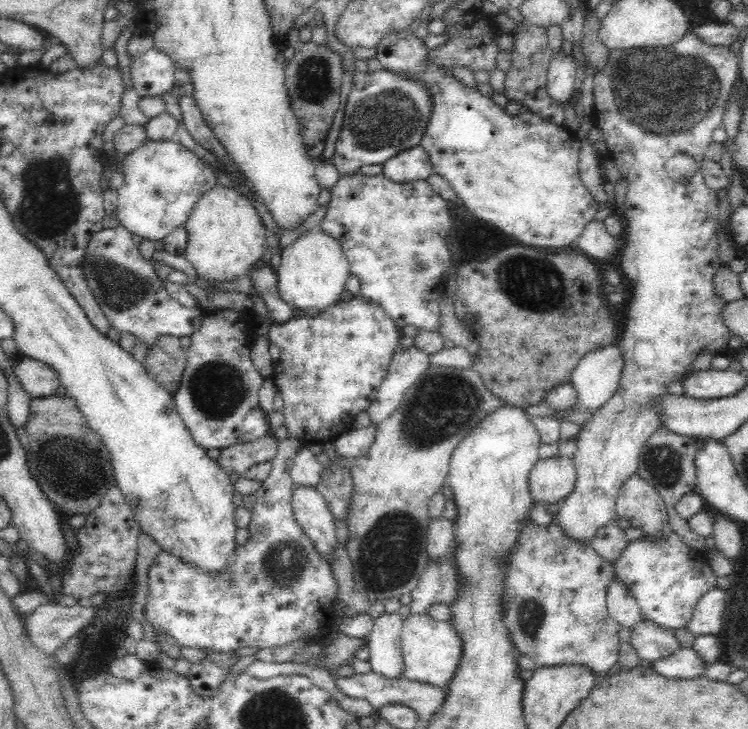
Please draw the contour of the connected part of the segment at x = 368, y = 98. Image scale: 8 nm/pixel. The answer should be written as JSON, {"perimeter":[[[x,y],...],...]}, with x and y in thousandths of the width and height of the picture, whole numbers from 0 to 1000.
{"perimeter":[[[513,93],[472,102],[461,160],[443,221],[456,241],[477,239],[489,226],[508,225],[533,209],[563,198],[578,137],[560,112]]]}

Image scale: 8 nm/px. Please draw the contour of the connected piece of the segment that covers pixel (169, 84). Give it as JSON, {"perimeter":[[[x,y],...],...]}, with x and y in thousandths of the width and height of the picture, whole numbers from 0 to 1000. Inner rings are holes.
{"perimeter":[[[203,64],[175,82],[174,104],[187,133],[214,133],[233,121],[231,82],[218,70]]]}

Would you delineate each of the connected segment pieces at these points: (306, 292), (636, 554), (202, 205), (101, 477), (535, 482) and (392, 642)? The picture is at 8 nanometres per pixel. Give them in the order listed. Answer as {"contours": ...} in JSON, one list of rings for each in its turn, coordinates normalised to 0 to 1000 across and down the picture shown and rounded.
{"contours":[[[[428,314],[422,318],[409,317],[396,326],[392,335],[380,339],[376,346],[376,361],[372,365],[372,402],[380,416],[406,431],[409,424],[436,425],[455,414],[453,406],[461,399],[463,383],[469,377],[468,361],[460,351],[455,333]]],[[[901,728],[877,741],[850,739],[842,742],[829,765],[820,771],[822,790],[852,823],[861,849],[869,849],[900,866],[917,861],[934,820],[957,807],[959,801],[952,781],[939,782],[939,790],[949,790],[948,793],[929,790],[925,776],[933,760],[934,757],[914,746]]],[[[289,254],[267,267],[266,276],[257,285],[247,305],[250,318],[250,339],[247,353],[262,369],[263,379],[278,387],[303,385],[310,387],[320,379],[334,377],[342,370],[340,362],[348,361],[348,354],[354,340],[354,313],[342,284],[329,267],[318,261],[299,254]]],[[[98,545],[44,546],[40,562],[32,597],[43,653],[76,701],[116,706],[134,694],[142,674],[156,664],[148,628],[134,597],[119,586]]],[[[741,626],[711,639],[706,667],[714,689],[734,693],[751,689],[765,675],[770,657],[766,631]]],[[[511,840],[491,870],[496,919],[516,930],[535,930],[540,922],[540,904],[535,886],[539,849],[531,840]]]]}

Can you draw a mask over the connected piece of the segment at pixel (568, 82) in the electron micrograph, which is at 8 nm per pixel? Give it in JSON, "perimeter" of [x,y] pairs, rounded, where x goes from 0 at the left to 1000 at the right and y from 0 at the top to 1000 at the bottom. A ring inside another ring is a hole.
{"perimeter":[[[753,70],[741,73],[731,96],[730,123],[746,143],[757,141],[769,130],[767,104],[771,81]]]}

